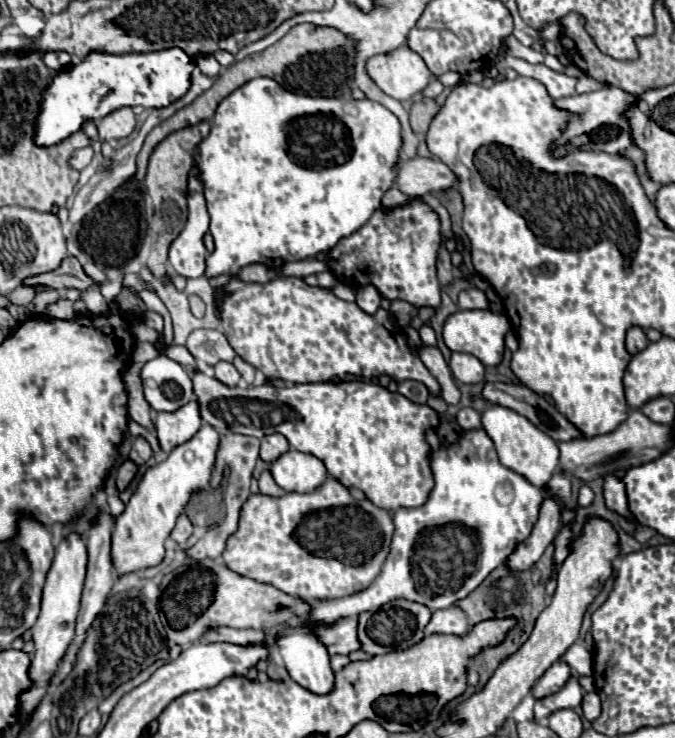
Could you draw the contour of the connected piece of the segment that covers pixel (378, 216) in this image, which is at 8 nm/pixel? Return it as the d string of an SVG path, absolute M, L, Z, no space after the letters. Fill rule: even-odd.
M411 198L403 206L375 210L375 216L371 216L359 232L339 240L339 244L329 250L327 266L337 278L347 278L343 274L359 274L361 280L371 280L381 298L405 300L415 308L439 308L441 288L435 272L439 246L437 212L427 206L423 198Z

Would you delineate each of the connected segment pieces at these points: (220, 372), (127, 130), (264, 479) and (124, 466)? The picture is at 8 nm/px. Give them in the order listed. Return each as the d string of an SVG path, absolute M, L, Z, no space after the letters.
M219 362L215 364L215 378L227 386L237 386L237 382L241 380L241 374L231 362Z
M119 108L107 114L103 120L97 120L97 130L101 140L119 140L133 132L135 114L131 108Z
M263 470L261 478L259 478L259 490L261 490L261 494L267 494L267 496L283 496L285 494L283 488L279 488L275 484L275 480L273 480L269 470Z
M125 458L119 464L119 468L117 468L117 482L115 482L117 484L117 490L123 492L131 484L131 480L135 478L135 474L137 474L137 464L131 462L129 458Z

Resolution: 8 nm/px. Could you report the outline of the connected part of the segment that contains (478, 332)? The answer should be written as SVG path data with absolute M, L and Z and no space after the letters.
M459 310L451 314L443 328L443 340L453 352L467 352L479 358L485 366L497 366L505 350L505 334L509 332L509 320L505 314L491 310Z

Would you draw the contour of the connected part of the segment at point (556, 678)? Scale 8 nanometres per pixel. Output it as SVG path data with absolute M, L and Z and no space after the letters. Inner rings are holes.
M557 660L531 688L531 694L535 698L545 698L549 694L555 694L557 690L563 688L563 684L571 678L571 666L565 660Z

